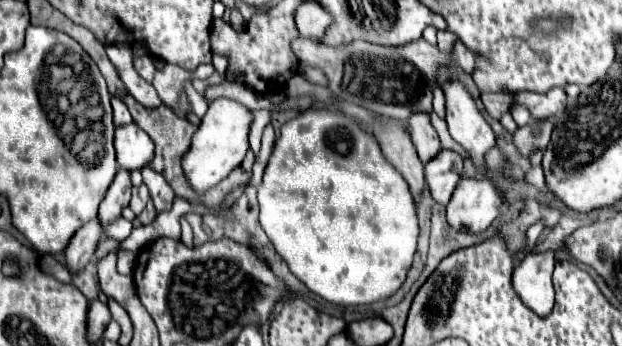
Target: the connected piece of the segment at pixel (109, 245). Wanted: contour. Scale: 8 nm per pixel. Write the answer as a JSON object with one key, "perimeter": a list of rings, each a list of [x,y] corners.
{"perimeter":[[[109,238],[102,239],[101,242],[99,242],[98,248],[95,252],[97,259],[98,260],[102,259],[110,251],[118,251],[119,245],[120,242],[114,239],[109,239]]]}

